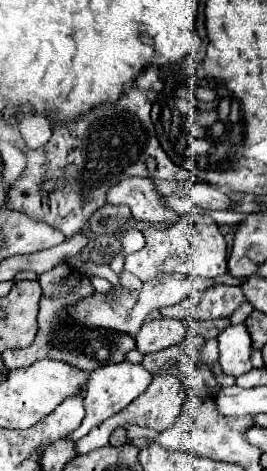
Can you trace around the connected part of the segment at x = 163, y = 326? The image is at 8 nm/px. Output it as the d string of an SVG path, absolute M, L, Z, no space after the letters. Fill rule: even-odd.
M160 318L146 322L144 328L140 328L140 332L134 336L134 340L136 340L136 348L142 354L148 354L170 348L182 342L184 336L186 336L186 326L182 320Z

